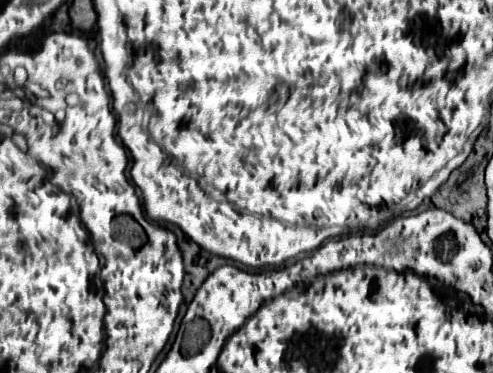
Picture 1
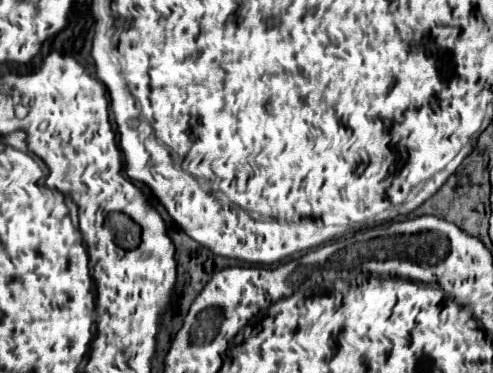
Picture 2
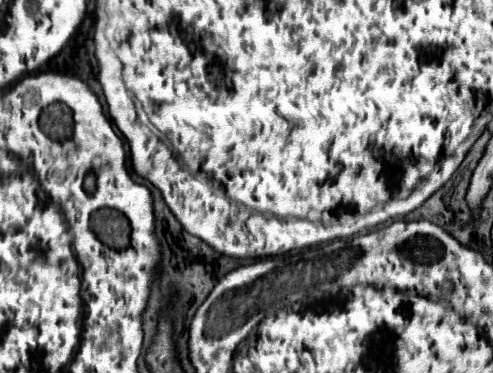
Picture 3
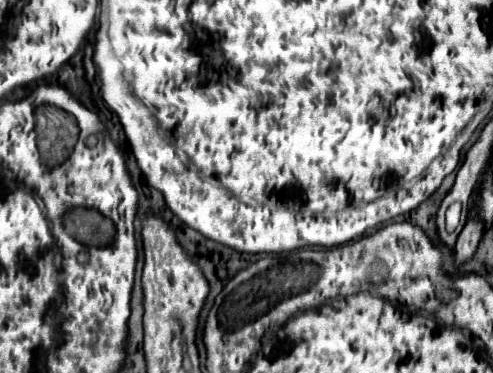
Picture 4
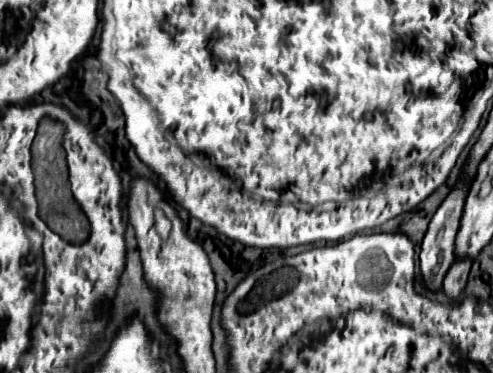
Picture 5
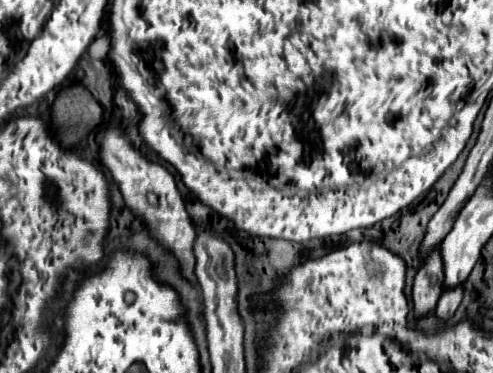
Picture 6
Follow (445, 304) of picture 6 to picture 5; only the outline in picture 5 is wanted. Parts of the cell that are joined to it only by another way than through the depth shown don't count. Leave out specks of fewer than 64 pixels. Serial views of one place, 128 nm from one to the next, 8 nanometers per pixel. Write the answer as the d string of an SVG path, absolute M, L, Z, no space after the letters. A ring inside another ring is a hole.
M462 260L462 262L454 262L452 268L448 270L446 278L444 278L444 294L452 300L458 300L466 282L468 282L468 272L470 272L470 260Z

